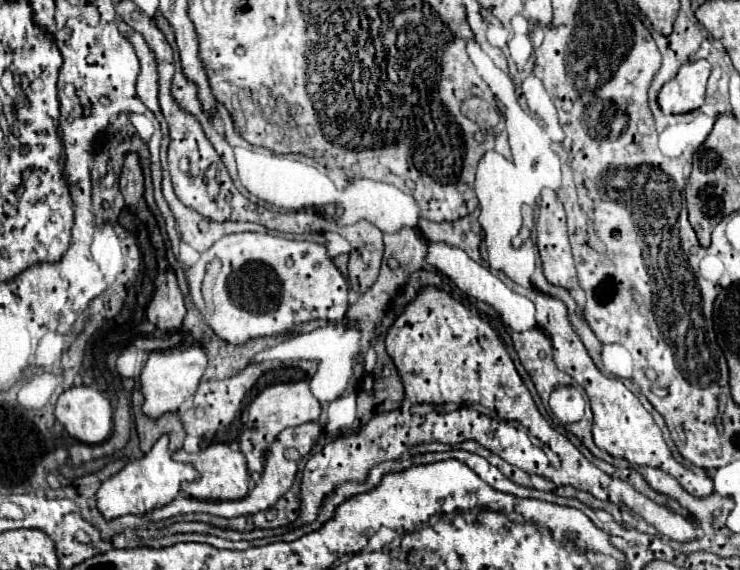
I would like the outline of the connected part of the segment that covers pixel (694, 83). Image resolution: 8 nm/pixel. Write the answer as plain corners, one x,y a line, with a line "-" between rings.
705,59
685,63
679,73
667,81
659,91
659,105
663,113
677,115
699,109
705,99
705,83
709,79
711,65

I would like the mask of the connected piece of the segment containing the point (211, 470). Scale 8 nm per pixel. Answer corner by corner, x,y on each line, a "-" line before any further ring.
215,443
197,453
187,453
181,449
181,451
173,453
173,459
191,463
201,473
199,481
181,485
181,491
189,497
195,497
195,499
243,499
249,493
249,471
247,471
245,455
241,451
231,449
225,443

